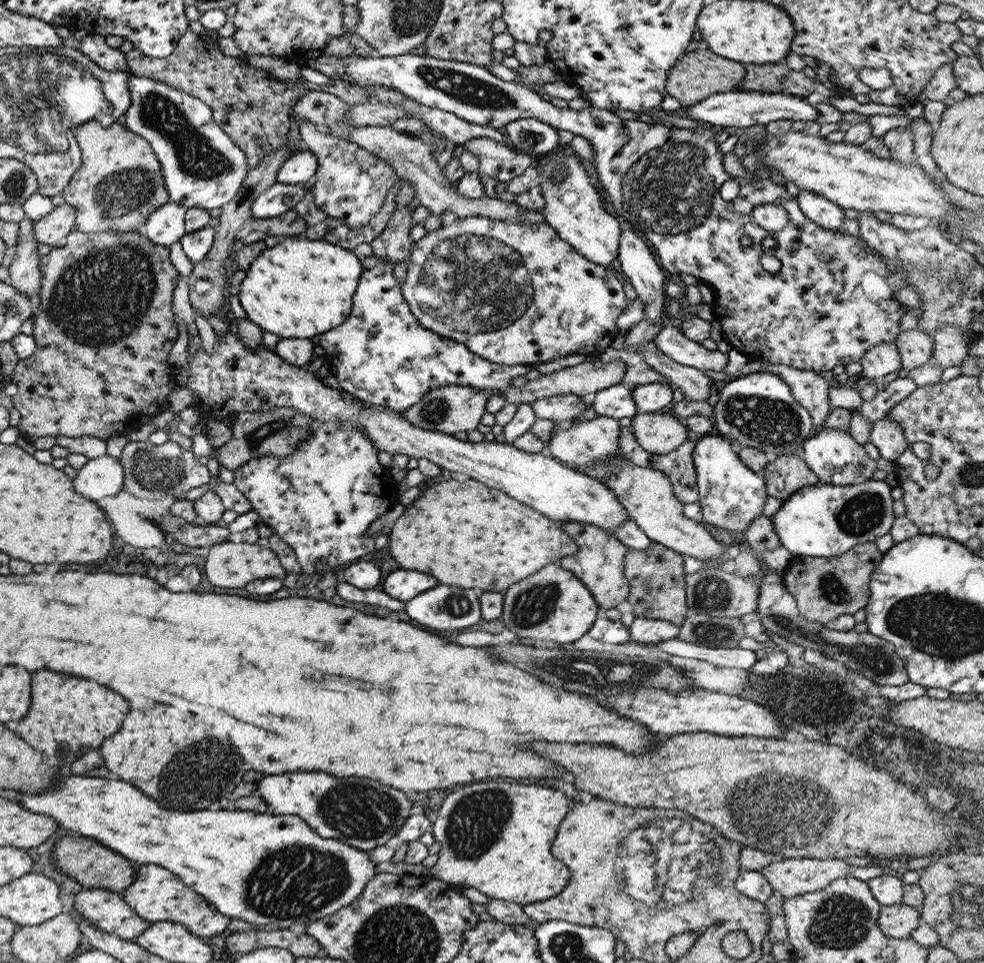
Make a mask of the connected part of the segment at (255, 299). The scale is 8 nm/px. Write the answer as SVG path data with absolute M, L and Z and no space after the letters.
M293 236L282 237L278 242L277 246L266 247L267 250L260 252L245 271L245 278L236 296L247 319L255 322L263 331L276 334L280 339L311 338L339 326L350 313L352 296L364 270L360 260L351 251L324 240L307 240Z

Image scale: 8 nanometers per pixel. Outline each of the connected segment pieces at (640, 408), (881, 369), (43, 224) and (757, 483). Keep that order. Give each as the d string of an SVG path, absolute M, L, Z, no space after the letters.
M662 382L635 385L630 391L637 413L652 413L673 402L671 386Z
M893 341L874 344L858 360L867 380L883 377L900 368L900 356Z
M63 204L54 207L49 214L31 222L35 240L50 247L61 247L66 243L66 237L75 230L74 209Z
M714 432L693 437L692 463L700 506L699 521L744 534L744 528L761 515L766 492L764 480L749 470L736 455L732 441Z

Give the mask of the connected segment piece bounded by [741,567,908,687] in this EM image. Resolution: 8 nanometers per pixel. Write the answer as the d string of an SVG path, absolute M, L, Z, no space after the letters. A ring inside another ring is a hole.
M765 567L755 576L741 577L756 584L756 588L758 588L756 612L761 620L762 629L770 631L770 635L774 639L783 638L784 641L803 647L803 649L817 650L827 659L844 664L848 669L861 674L863 678L871 680L879 687L901 686L907 683L908 676L903 660L895 654L895 650L889 642L868 632L855 632L855 630L837 632L837 630L825 628L824 624L807 622L805 617L798 613L794 598L783 586L782 575L771 572Z

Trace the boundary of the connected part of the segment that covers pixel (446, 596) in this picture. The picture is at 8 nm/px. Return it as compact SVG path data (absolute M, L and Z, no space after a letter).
M433 586L429 592L422 592L413 596L409 600L403 601L402 610L420 625L427 626L435 631L460 630L473 626L480 618L480 604L477 602L477 592L475 590L465 590L465 588L455 588L455 586Z

